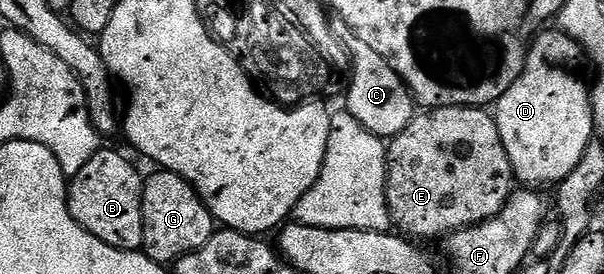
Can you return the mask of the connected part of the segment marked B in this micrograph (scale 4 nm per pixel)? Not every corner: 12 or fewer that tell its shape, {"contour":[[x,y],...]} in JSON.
{"contour":[[100,147],[67,209],[114,248],[143,246],[144,177]]}

